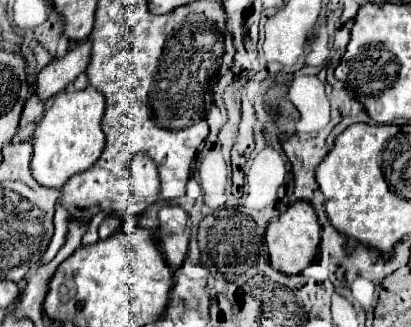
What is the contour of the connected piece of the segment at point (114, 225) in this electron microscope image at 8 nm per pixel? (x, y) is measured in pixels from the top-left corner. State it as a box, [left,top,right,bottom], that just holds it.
[99,216,121,240]

